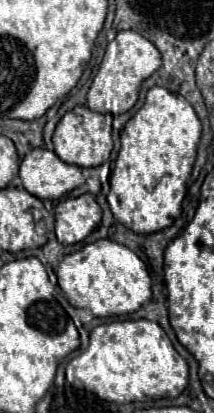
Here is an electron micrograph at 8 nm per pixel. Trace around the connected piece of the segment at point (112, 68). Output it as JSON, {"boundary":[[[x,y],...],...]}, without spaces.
{"boundary":[[[134,30],[118,32],[116,38],[108,44],[100,70],[92,80],[92,86],[88,92],[88,108],[100,114],[114,114],[114,116],[128,112],[138,100],[142,82],[160,66],[162,66],[162,56],[150,40],[146,40]]]}

